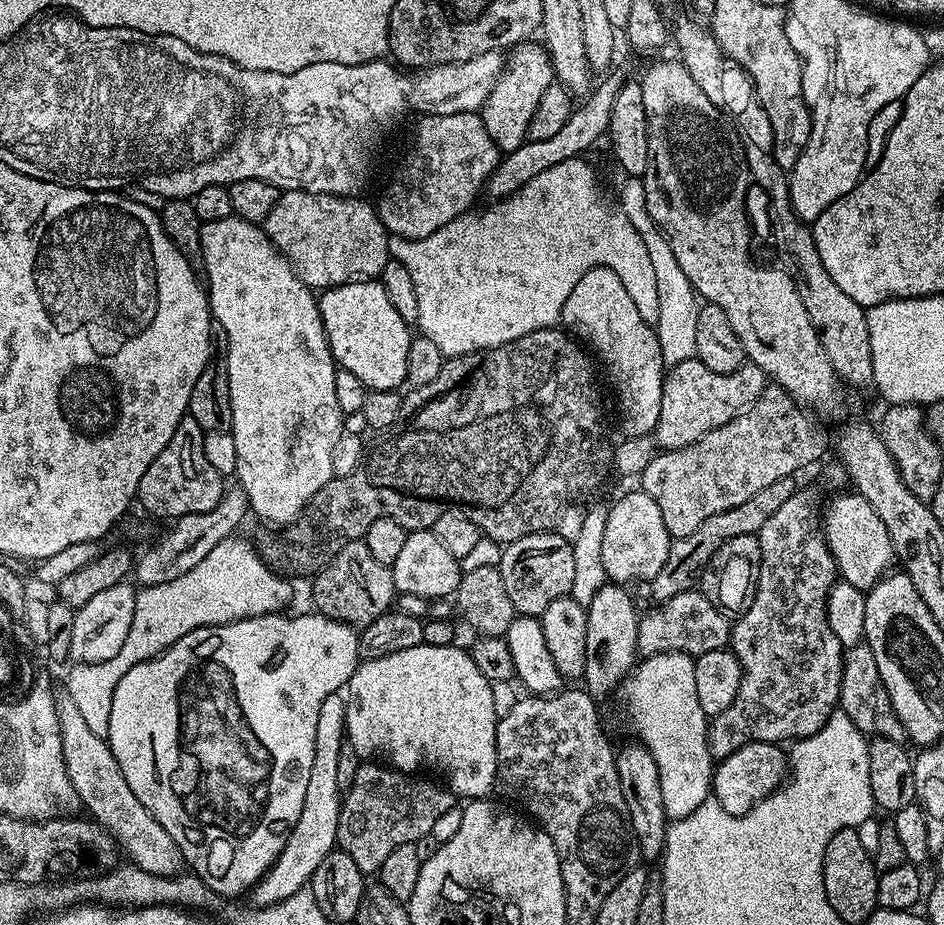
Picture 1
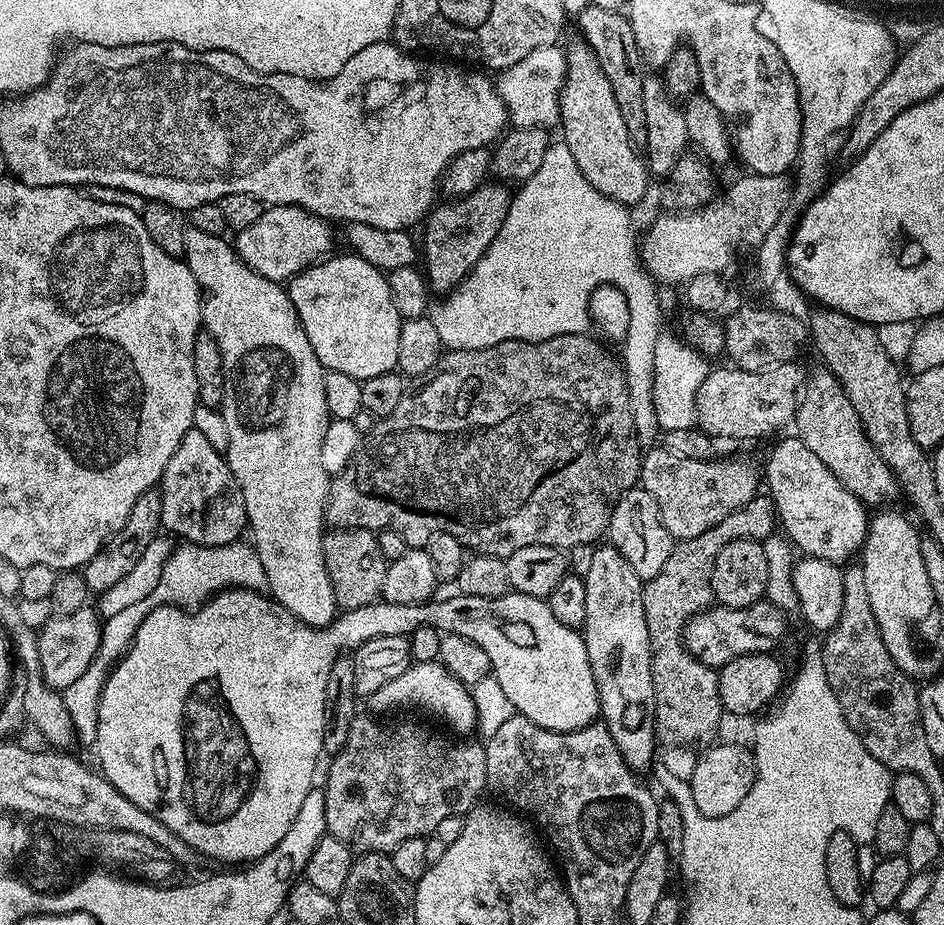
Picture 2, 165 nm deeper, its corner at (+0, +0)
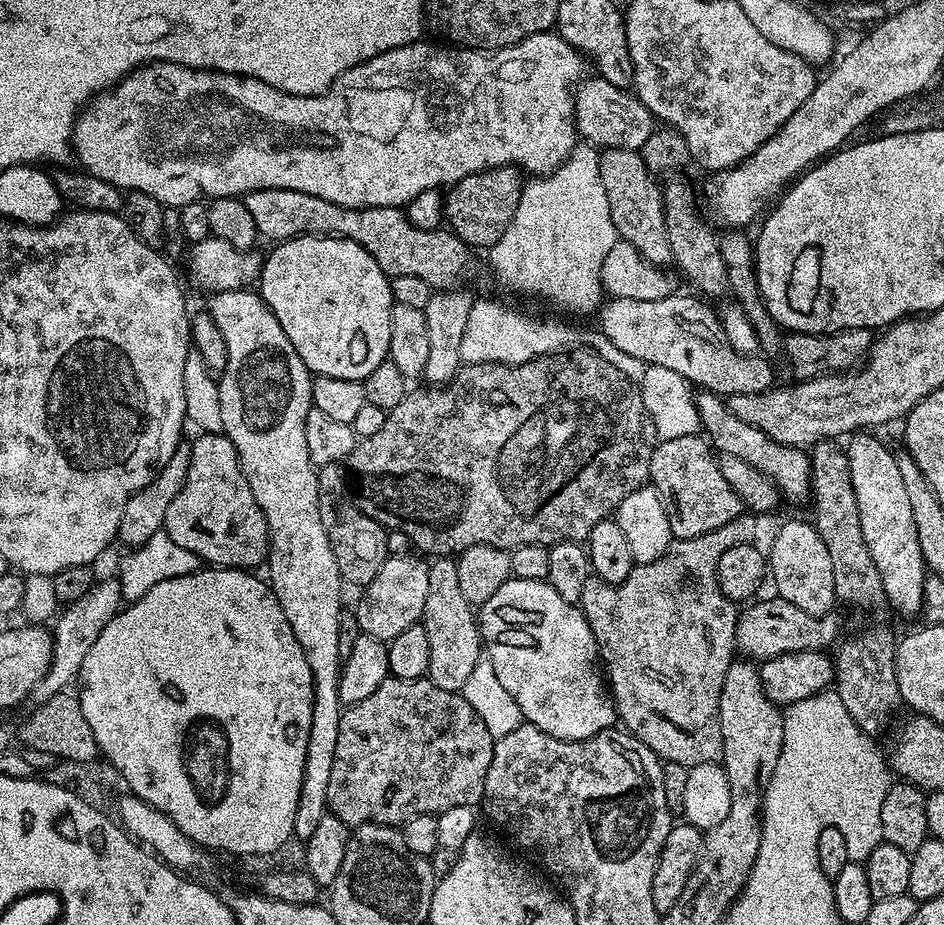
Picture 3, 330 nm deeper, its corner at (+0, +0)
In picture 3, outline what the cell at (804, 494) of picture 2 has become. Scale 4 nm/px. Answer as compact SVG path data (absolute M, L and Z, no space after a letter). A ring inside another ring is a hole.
M700 390L695 393L695 397L703 435L717 453L725 452L735 454L737 458L746 458L746 462L762 470L762 474L772 477L785 501L793 500L800 504L809 499L812 490L812 461L804 448L793 448L791 444L774 442L762 430L742 422L738 414L730 411L723 396Z

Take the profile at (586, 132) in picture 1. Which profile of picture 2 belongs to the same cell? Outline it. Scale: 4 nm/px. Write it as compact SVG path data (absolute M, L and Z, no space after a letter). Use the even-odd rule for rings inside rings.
M485 182L470 194L444 202L448 204L437 203L428 213L422 224L422 268L435 291L437 288L444 292L440 294L448 294L457 284L463 284L482 254L486 254L490 242L498 238L498 230L502 230L502 222L506 222L513 198L513 193L504 188L507 187L500 182Z

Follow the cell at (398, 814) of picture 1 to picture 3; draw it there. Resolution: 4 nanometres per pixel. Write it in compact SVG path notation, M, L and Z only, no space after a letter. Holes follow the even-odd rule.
M389 674L382 682L382 686L378 686L378 690L374 690L374 694L370 694L370 698L362 698L362 702L347 705L340 715L338 747L334 749L334 767L330 770L330 786L326 786L328 812L349 826L361 824L402 826L415 816L437 817L446 810L454 810L454 806L476 808L484 798L486 774L490 770L490 758L494 754L495 745L496 740L490 734L490 730L486 730L482 718L478 718L478 714L474 714L474 706L470 706L470 702L466 702L464 695L450 690L442 690L442 686L434 686L432 681L427 678L407 680Z

